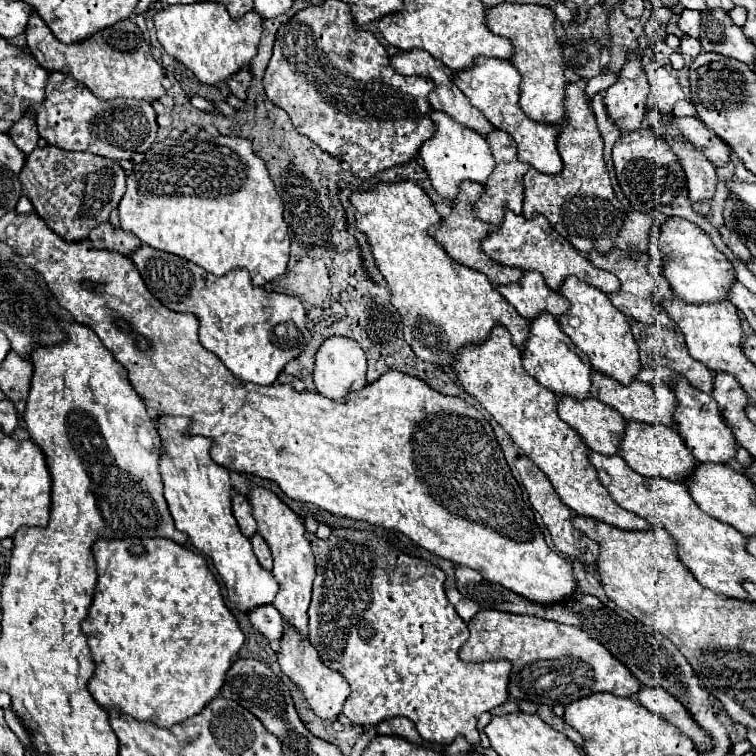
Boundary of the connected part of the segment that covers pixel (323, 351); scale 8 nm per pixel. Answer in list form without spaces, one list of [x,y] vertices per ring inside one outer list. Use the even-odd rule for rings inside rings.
[[[330,336],[320,344],[318,352],[314,354],[312,378],[318,394],[332,400],[342,400],[346,394],[362,390],[366,386],[366,354],[354,340]]]

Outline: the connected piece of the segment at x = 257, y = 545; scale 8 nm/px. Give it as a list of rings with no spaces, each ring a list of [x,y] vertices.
[[[254,534],[250,538],[250,542],[254,546],[254,552],[256,552],[256,558],[258,558],[260,566],[266,568],[266,570],[272,570],[272,556],[270,556],[270,548],[268,548],[266,540],[260,534]]]

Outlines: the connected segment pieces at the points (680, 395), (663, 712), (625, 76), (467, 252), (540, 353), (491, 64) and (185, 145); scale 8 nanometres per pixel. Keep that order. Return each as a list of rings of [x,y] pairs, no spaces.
[[[682,374],[672,376],[674,382],[674,396],[676,396],[676,410],[674,410],[674,422],[676,430],[682,436],[686,448],[694,454],[698,462],[720,462],[726,464],[734,458],[736,440],[732,436],[732,430],[724,424],[722,414],[718,412],[718,404],[704,392],[698,392]]]
[[[642,686],[636,698],[642,706],[652,710],[654,714],[664,716],[668,722],[676,724],[676,728],[680,732],[684,732],[696,744],[696,748],[702,754],[706,754],[710,750],[710,738],[702,732],[702,728],[696,726],[696,722],[690,718],[686,708],[672,694],[668,694],[664,688],[646,688],[646,686]]]
[[[632,54],[630,60],[624,64],[618,82],[604,92],[608,116],[616,120],[622,132],[640,130],[646,112],[648,94],[650,94],[650,86],[642,70],[642,62],[638,54]]]
[[[474,182],[462,184],[462,192],[458,192],[458,200],[452,202],[454,204],[452,206],[452,214],[448,218],[442,218],[438,226],[430,226],[428,232],[430,232],[430,236],[434,240],[438,240],[444,246],[444,250],[448,252],[448,256],[452,260],[456,260],[456,262],[460,262],[464,266],[470,266],[472,270],[478,270],[478,272],[486,274],[492,284],[500,286],[500,284],[508,284],[508,282],[518,282],[522,278],[522,270],[510,268],[510,266],[504,266],[504,264],[498,264],[498,262],[490,260],[480,248],[480,240],[488,234],[488,228],[490,228],[486,222],[478,220],[474,216],[474,212],[472,212],[474,210],[474,202],[482,196],[482,190],[484,190],[482,184],[474,184]]]
[[[542,312],[534,320],[530,320],[530,334],[526,342],[522,344],[522,366],[524,370],[534,376],[542,386],[552,390],[558,396],[574,396],[578,400],[588,398],[590,394],[590,360],[584,352],[578,352],[578,348],[570,342],[570,338],[560,330],[556,318],[548,312]]]
[[[478,56],[474,64],[462,72],[454,72],[456,86],[470,98],[470,102],[488,118],[488,122],[496,130],[506,130],[506,134],[512,136],[518,148],[518,160],[530,164],[538,172],[544,174],[558,174],[562,170],[562,160],[556,150],[556,138],[558,138],[558,126],[550,124],[538,124],[534,120],[528,120],[528,116],[518,106],[518,86],[520,86],[520,74],[518,70],[508,62],[500,58],[486,58]]]
[[[208,134],[168,136],[144,152],[140,164],[126,174],[126,194],[118,204],[120,226],[134,232],[144,244],[186,258],[214,276],[224,276],[234,268],[246,268],[254,286],[264,286],[286,272],[290,238],[284,222],[282,200],[268,176],[264,162],[252,152],[246,138]]]

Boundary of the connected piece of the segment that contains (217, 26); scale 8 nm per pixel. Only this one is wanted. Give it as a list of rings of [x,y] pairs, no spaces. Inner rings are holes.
[[[222,2],[166,6],[154,14],[154,26],[164,50],[206,84],[228,80],[238,70],[246,68],[254,58],[262,36],[262,18],[254,10],[238,20],[232,20]]]

